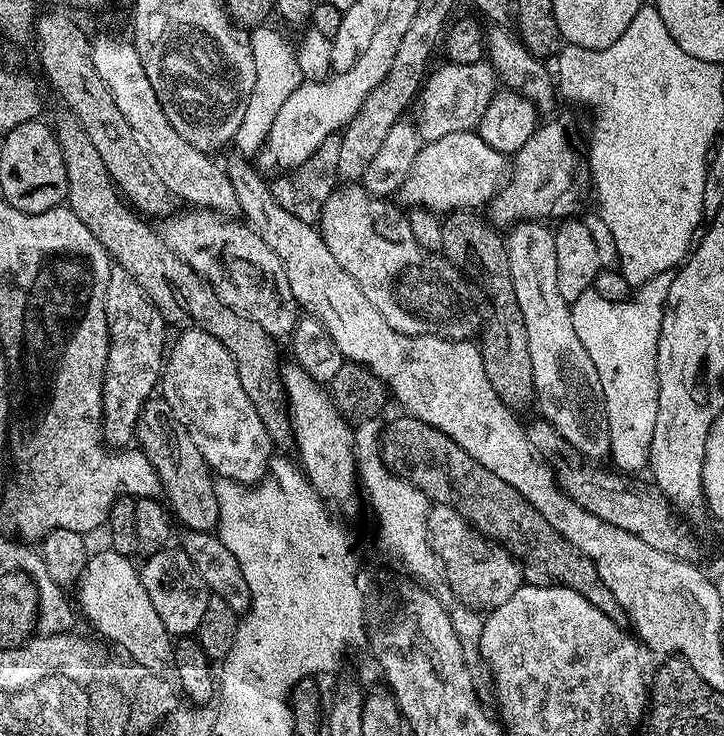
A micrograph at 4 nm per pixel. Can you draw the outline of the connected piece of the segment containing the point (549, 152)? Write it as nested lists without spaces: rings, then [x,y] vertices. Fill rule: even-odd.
[[[548,124],[537,127],[534,134],[526,141],[522,150],[514,153],[506,183],[497,191],[490,201],[493,225],[508,224],[517,226],[525,222],[540,222],[556,208],[556,203],[568,192],[572,184],[572,170],[576,166],[576,158],[560,124]]]

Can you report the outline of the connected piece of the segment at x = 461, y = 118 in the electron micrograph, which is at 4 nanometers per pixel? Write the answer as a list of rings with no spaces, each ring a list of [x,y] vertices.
[[[444,62],[437,72],[429,71],[414,108],[414,113],[416,112],[414,127],[421,141],[446,138],[446,134],[475,129],[480,123],[492,93],[497,91],[497,88],[496,74],[492,70],[492,65],[487,62],[478,64]]]

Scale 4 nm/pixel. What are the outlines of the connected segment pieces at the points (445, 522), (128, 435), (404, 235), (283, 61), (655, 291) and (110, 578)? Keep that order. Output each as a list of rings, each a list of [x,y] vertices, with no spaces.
[[[445,504],[431,505],[428,523],[440,527],[440,536],[431,537],[432,550],[444,570],[444,580],[450,590],[448,592],[455,597],[457,604],[468,610],[491,610],[518,594],[520,585],[525,583],[524,573],[516,559],[507,555],[501,545],[481,536],[467,520]]]
[[[118,266],[113,267],[106,282],[108,315],[108,361],[102,386],[102,440],[109,449],[124,450],[136,439],[136,423],[142,406],[161,383],[165,365],[164,315],[150,296]]]
[[[360,182],[341,183],[330,194],[330,198],[326,198],[326,206],[322,206],[322,214],[318,221],[318,231],[320,237],[326,242],[326,250],[330,250],[330,254],[334,254],[334,262],[338,262],[338,266],[342,266],[342,270],[346,270],[346,274],[350,274],[350,278],[354,278],[354,282],[360,287],[362,294],[366,294],[366,298],[370,298],[370,306],[374,306],[374,310],[378,310],[378,314],[382,314],[382,318],[386,318],[386,322],[390,322],[390,326],[394,330],[407,336],[441,336],[444,340],[472,340],[478,332],[478,316],[476,320],[476,312],[472,309],[472,296],[468,293],[469,281],[465,279],[453,261],[433,258],[431,255],[425,254],[418,246],[407,219],[396,213],[397,205],[387,203],[390,203],[387,199],[368,193]]]
[[[253,27],[250,32],[257,80],[254,82],[253,93],[249,96],[242,126],[239,126],[234,139],[234,147],[244,158],[255,157],[267,143],[271,127],[274,126],[274,118],[278,118],[278,110],[282,110],[282,104],[302,83],[300,67],[296,61],[297,49],[288,45],[288,40],[282,33],[268,27]]]
[[[672,272],[658,274],[649,284],[639,285],[634,298],[626,301],[608,302],[596,291],[589,290],[570,304],[574,330],[578,330],[578,338],[582,338],[582,346],[586,346],[586,354],[594,362],[598,370],[598,378],[602,382],[604,403],[608,406],[608,429],[612,450],[610,460],[617,469],[628,474],[636,474],[639,468],[647,469],[652,455],[652,439],[654,438],[654,422],[658,418],[658,378],[656,377],[656,355],[658,354],[658,338],[660,337],[660,320],[664,317],[664,309],[668,303],[668,291],[672,285]]]
[[[54,531],[43,537],[42,555],[51,578],[60,585],[69,586],[84,572],[80,604],[85,616],[102,635],[122,646],[131,661],[148,670],[165,671],[171,665],[174,638],[154,608],[137,565],[132,564],[131,557],[118,554],[111,548],[104,548],[88,561],[84,540],[85,537],[79,532]]]

